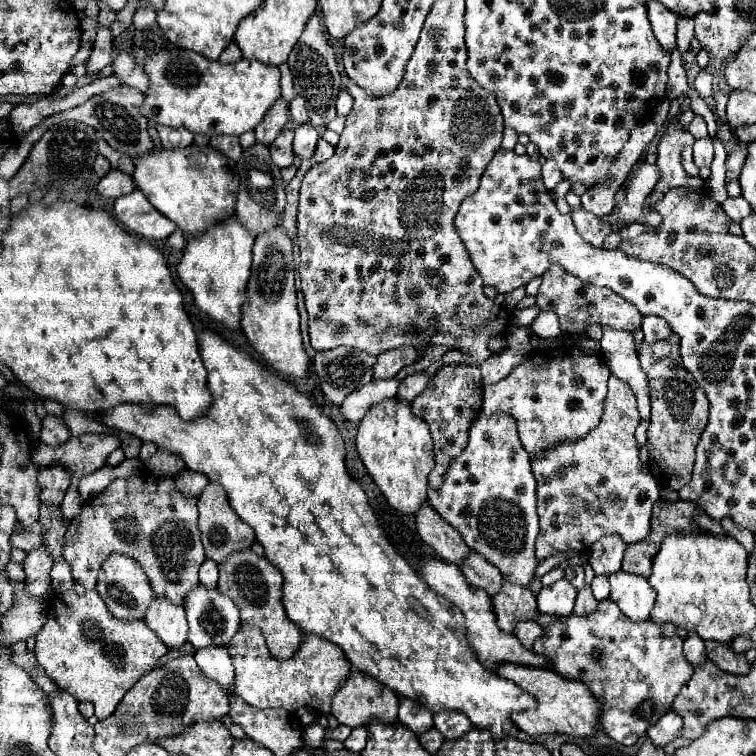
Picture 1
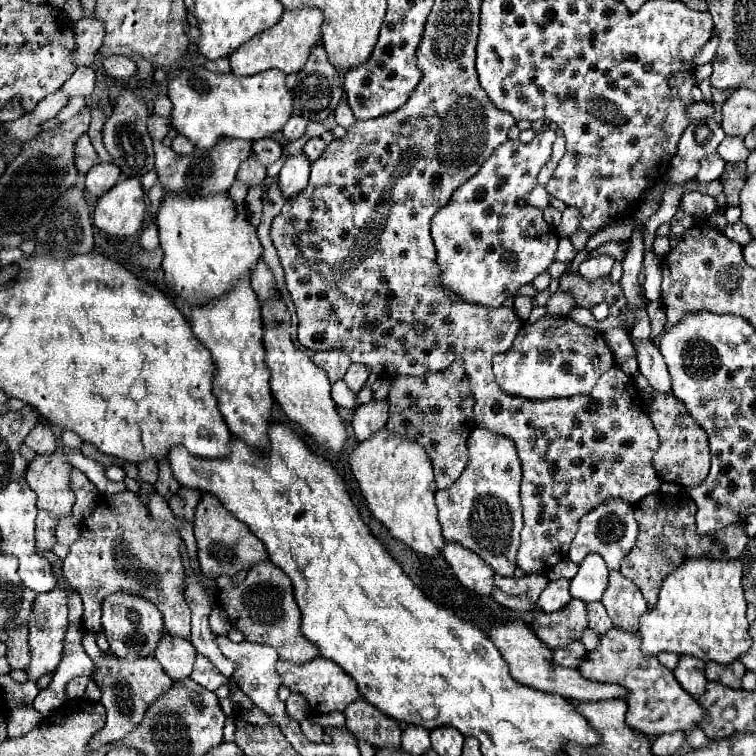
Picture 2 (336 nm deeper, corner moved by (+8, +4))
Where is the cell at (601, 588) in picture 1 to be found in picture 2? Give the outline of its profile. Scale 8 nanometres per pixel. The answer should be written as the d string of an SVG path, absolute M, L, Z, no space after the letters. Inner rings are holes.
M590 554L584 558L578 574L572 578L570 594L572 598L584 600L584 602L596 602L604 594L606 586L608 586L606 564L598 554Z

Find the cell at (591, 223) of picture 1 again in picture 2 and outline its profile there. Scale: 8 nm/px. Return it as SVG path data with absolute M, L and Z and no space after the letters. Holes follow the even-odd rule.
M598 254L598 256L590 256L586 258L584 262L580 262L578 266L578 272L586 278L600 278L600 276L606 276L610 274L612 270L612 264L614 264L614 258L608 256L608 254Z

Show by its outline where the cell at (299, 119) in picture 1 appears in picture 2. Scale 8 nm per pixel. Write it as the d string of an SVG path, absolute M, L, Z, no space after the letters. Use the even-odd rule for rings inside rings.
M292 116L292 118L288 120L288 124L282 128L282 132L284 132L284 138L286 138L288 142L292 142L292 140L298 140L298 138L304 134L304 130L306 130L306 124L308 124L308 120L306 120L304 116Z

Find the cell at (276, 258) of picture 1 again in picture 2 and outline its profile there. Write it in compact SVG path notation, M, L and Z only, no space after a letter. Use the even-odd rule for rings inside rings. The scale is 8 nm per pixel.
M280 294L264 300L262 308L262 324L264 324L264 350L266 350L266 366L270 370L270 386L276 402L282 406L286 416L300 424L316 442L324 444L332 452L342 452L346 444L346 430L336 412L336 404L330 398L330 382L326 372L316 366L302 350L292 344L290 338L290 312Z

